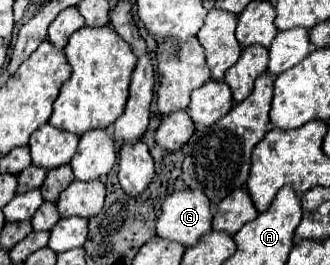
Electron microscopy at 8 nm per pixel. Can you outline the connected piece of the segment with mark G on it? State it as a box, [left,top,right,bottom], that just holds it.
[157,188,211,248]

